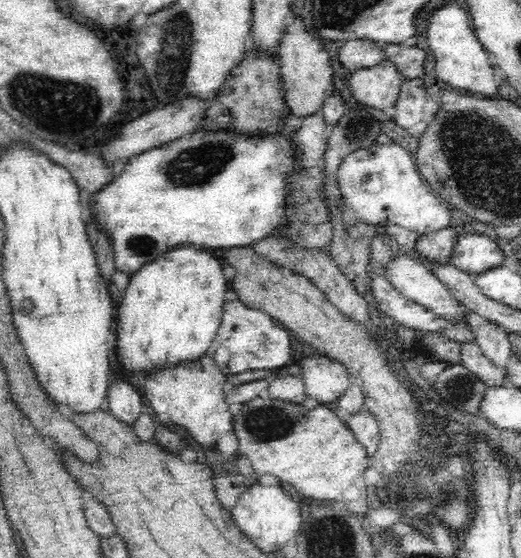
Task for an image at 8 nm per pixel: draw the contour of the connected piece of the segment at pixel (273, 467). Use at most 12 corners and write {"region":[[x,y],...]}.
{"region":[[254,397],[234,416],[257,474],[366,508],[368,449],[332,404]]}

